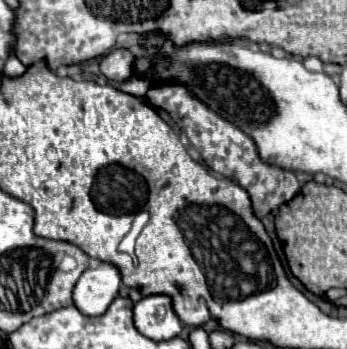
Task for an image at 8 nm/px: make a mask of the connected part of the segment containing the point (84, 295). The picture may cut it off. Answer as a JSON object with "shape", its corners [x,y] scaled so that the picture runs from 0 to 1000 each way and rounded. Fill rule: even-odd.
{"shape":[[[291,751],[280,762],[251,768],[216,825],[210,825],[210,871],[245,905],[291,905],[320,860],[343,842],[349,785],[326,756]]]}

